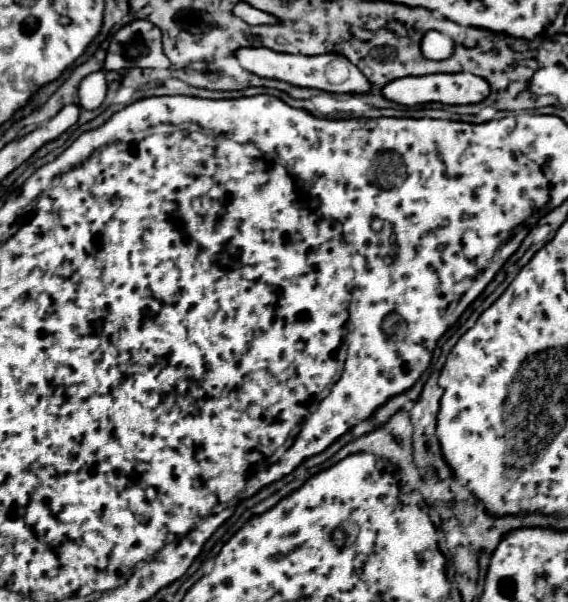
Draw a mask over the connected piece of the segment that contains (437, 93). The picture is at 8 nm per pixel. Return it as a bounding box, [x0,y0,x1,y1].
[384,73,490,107]

